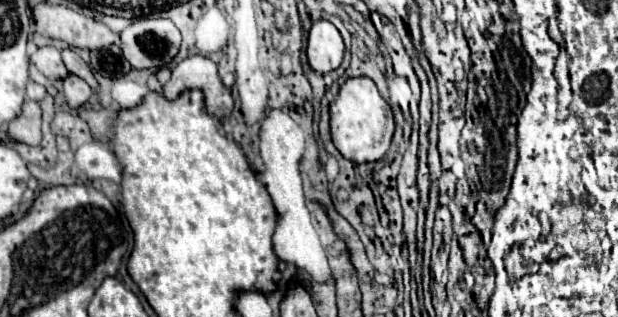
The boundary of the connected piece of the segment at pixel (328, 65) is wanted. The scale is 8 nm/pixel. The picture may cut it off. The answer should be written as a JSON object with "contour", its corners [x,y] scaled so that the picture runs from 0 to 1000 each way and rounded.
{"contour":[[[511,66],[498,110],[498,192],[515,230],[534,230],[550,211],[557,186],[557,129],[550,98],[534,66]]]}

